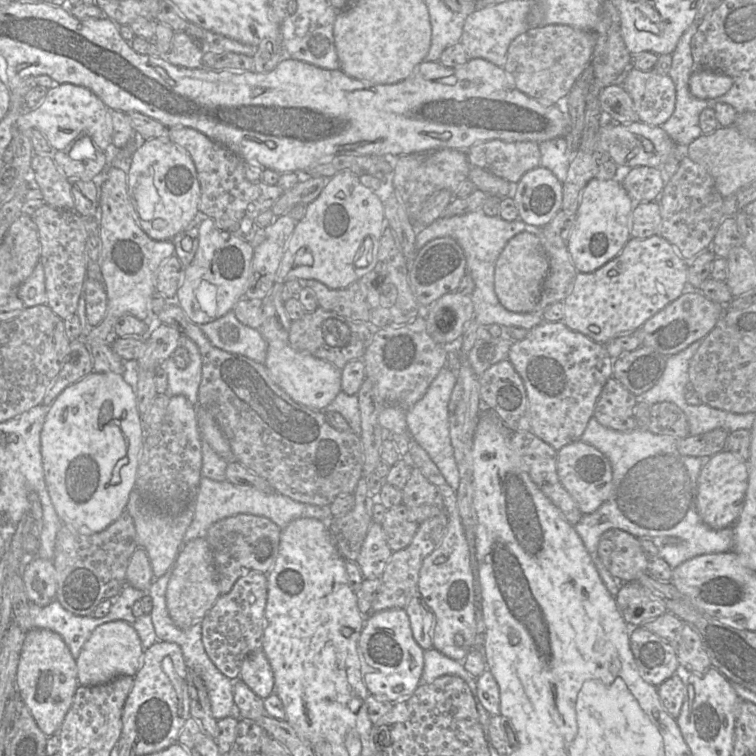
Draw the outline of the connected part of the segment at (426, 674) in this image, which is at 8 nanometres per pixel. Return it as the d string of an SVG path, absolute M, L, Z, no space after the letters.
M434 647L424 650L424 667L420 684L428 684L444 675L455 675L462 678L469 686L474 698L477 696L477 678L464 667L463 662L454 660L442 654Z

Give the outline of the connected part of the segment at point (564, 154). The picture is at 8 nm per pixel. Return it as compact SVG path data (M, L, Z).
M566 136L543 141L539 143L539 147L540 166L549 169L563 183L572 160L572 151Z

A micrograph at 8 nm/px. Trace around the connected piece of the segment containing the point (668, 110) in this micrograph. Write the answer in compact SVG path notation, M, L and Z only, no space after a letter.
M632 66L624 74L621 85L632 98L639 121L652 126L661 126L673 114L676 104L676 88L669 75L659 74L654 69L641 71Z

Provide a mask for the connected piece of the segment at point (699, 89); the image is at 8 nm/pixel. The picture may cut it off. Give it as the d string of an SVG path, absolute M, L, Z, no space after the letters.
M696 68L689 78L689 90L699 99L713 99L728 92L734 78L707 69Z

